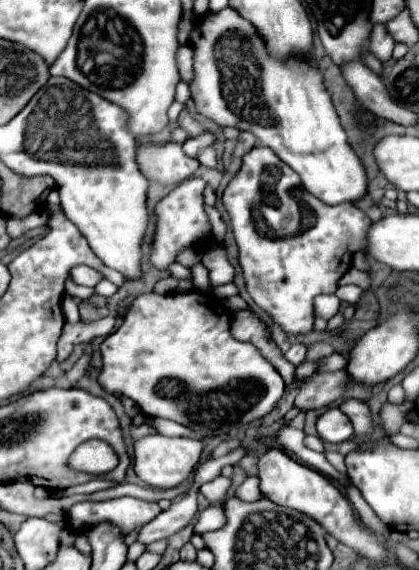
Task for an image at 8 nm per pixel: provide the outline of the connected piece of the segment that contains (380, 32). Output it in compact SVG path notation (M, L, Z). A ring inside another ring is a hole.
M376 25L368 39L368 51L374 53L380 61L388 61L392 57L392 49L394 49L394 39L388 37L384 25Z

